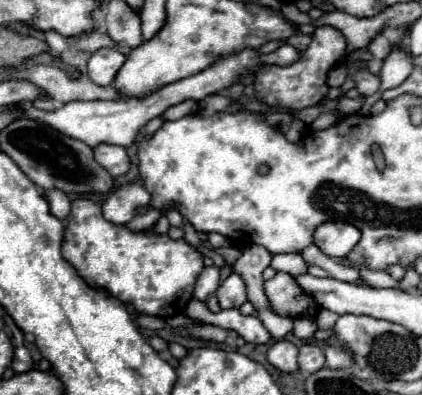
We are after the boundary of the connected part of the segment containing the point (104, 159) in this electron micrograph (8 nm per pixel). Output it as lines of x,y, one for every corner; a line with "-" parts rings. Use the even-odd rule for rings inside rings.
100,144
94,148
94,152
96,152
96,160
100,160
100,164
104,164
104,168
112,172
112,176
122,176
130,170
130,156
126,148

